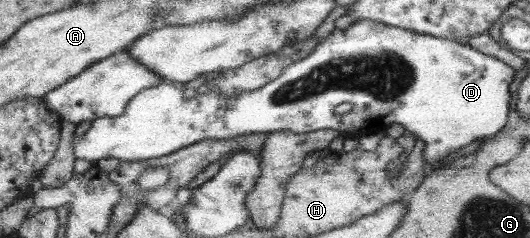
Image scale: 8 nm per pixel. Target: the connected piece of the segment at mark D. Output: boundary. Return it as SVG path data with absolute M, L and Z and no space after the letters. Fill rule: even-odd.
M355 20L345 29L333 29L305 59L287 66L277 79L265 87L241 92L235 98L212 90L186 98L184 88L169 81L141 90L130 100L122 116L95 119L86 134L76 134L74 150L77 158L92 164L110 157L134 162L158 159L208 138L228 140L246 134L283 130L302 134L323 132L326 129L342 132L340 135L344 137L358 138L384 130L396 122L405 133L422 140L422 156L428 164L445 162L450 152L501 131L510 108L508 84L513 76L513 68L467 44L382 24L377 20ZM346 102L352 104L348 114L332 114L332 108Z

